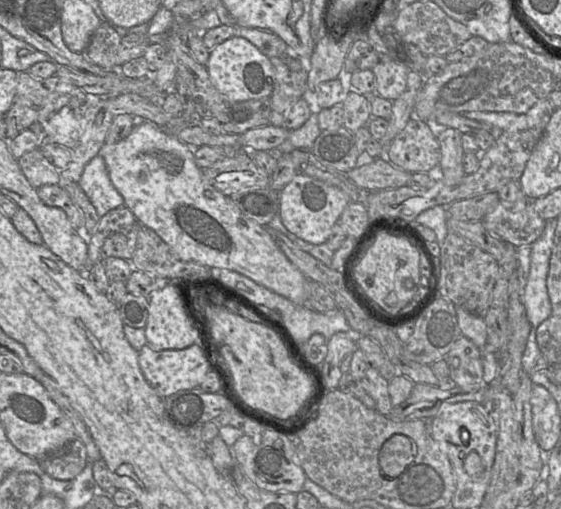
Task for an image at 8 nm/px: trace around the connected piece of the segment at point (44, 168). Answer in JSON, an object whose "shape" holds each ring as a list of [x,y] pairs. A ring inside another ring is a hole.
{"shape":[[[38,149],[25,153],[17,161],[32,187],[38,189],[44,185],[59,184],[61,170]]]}

